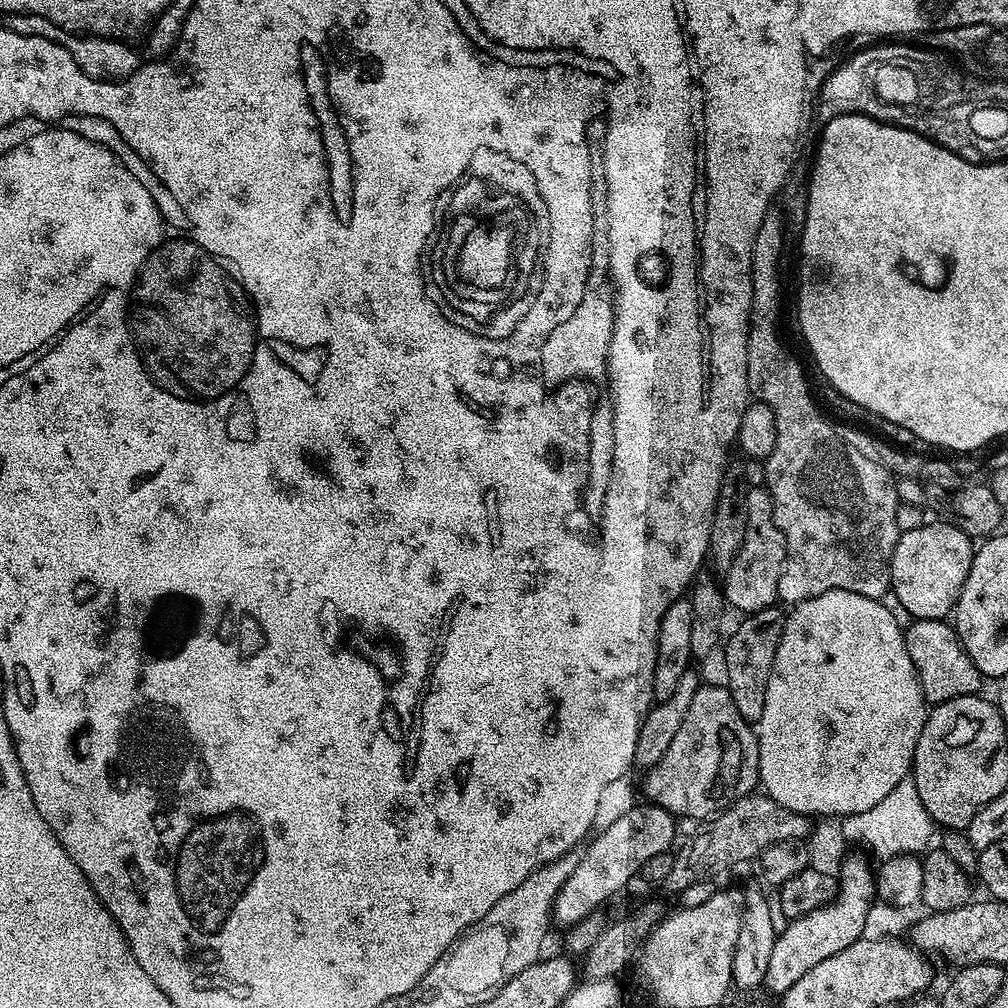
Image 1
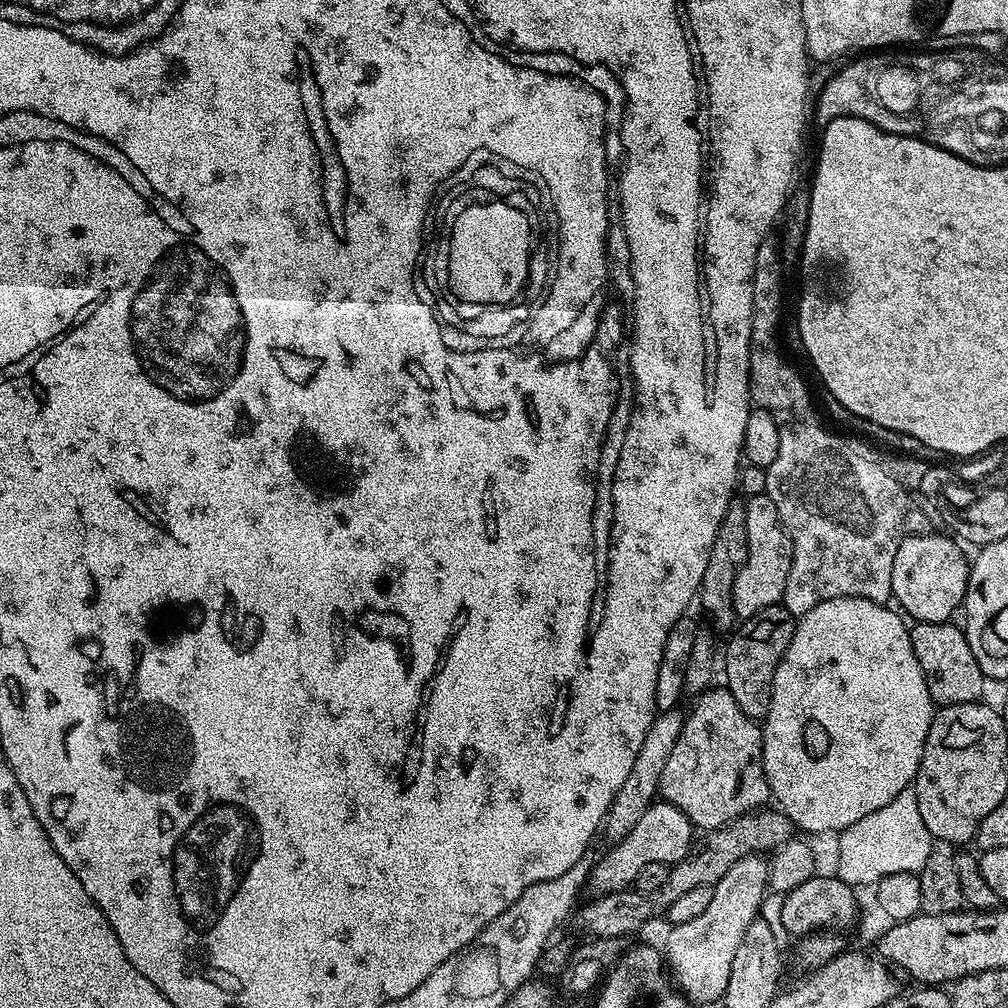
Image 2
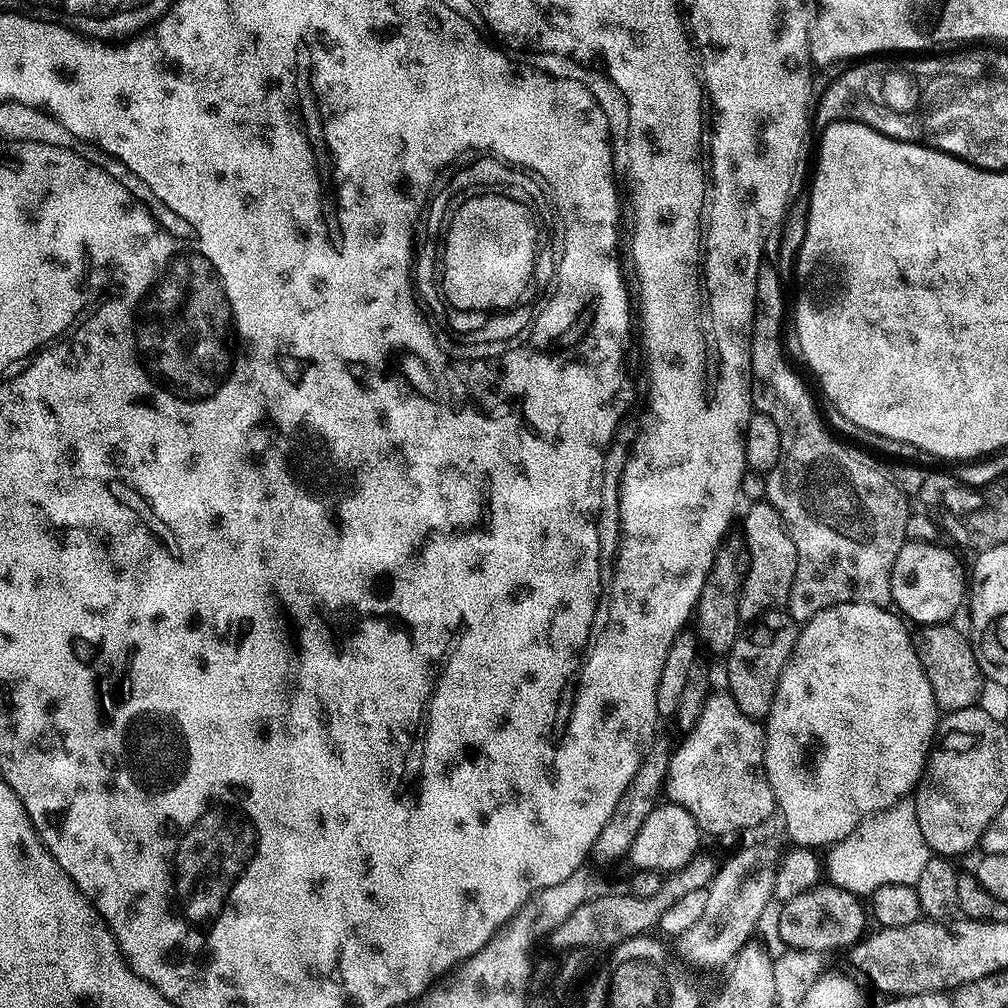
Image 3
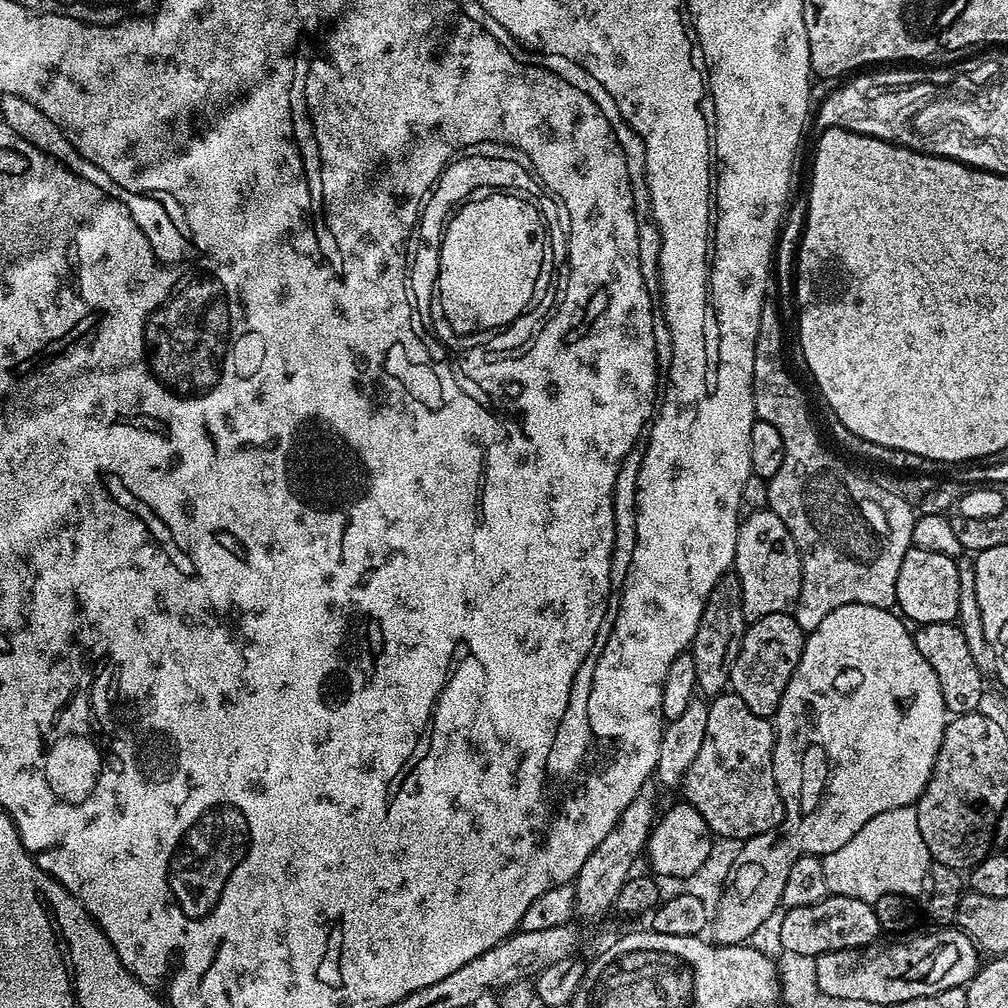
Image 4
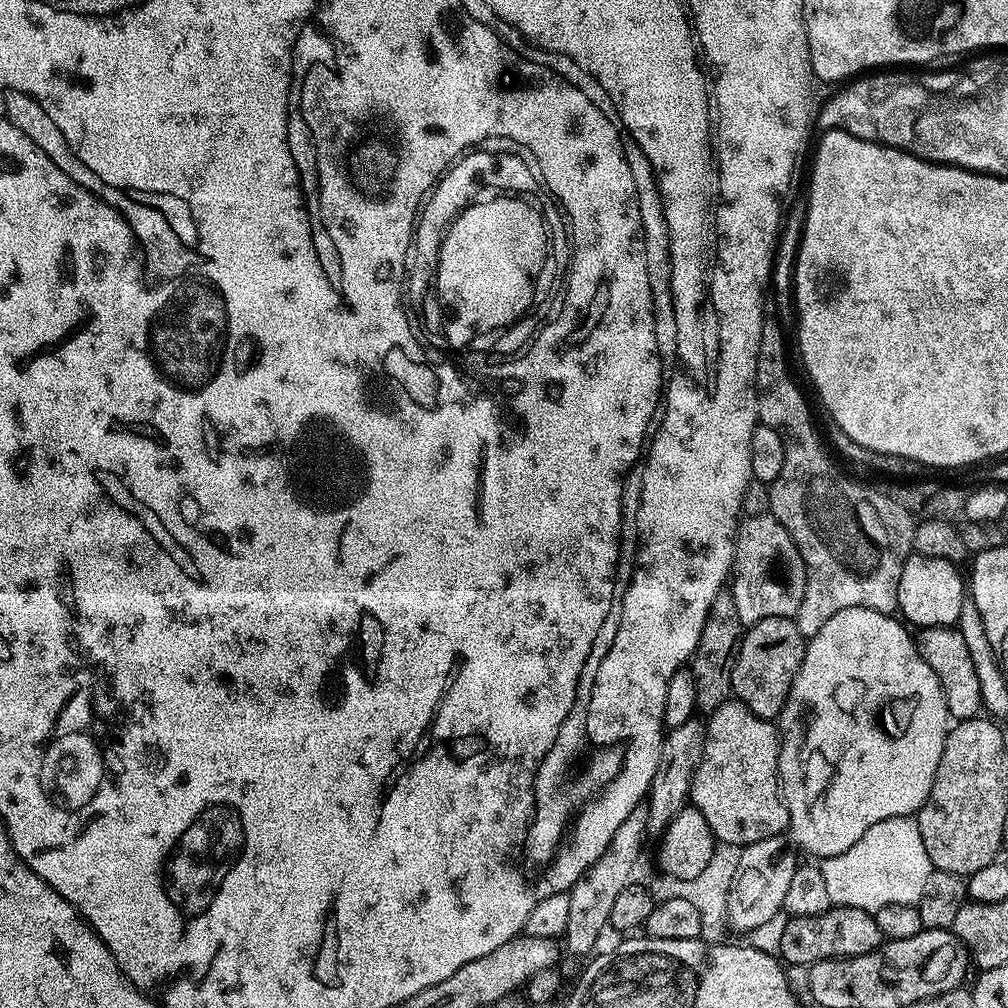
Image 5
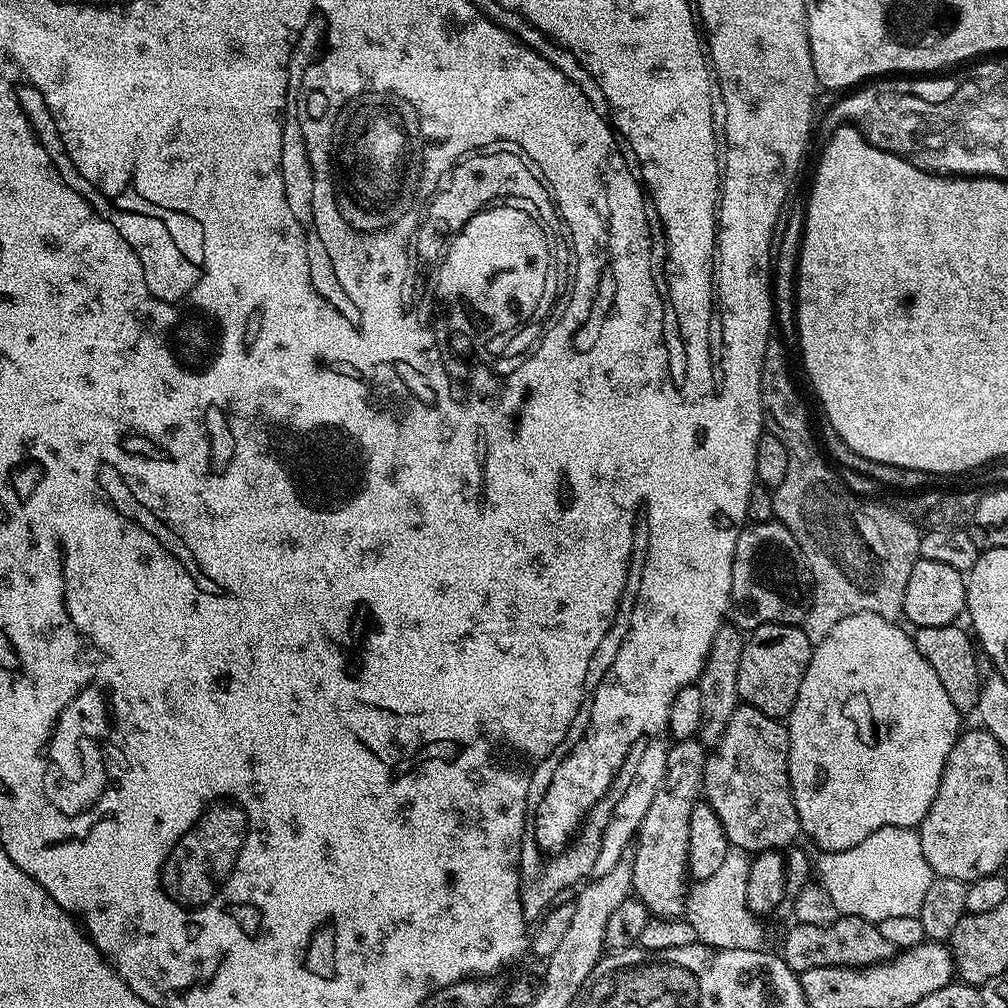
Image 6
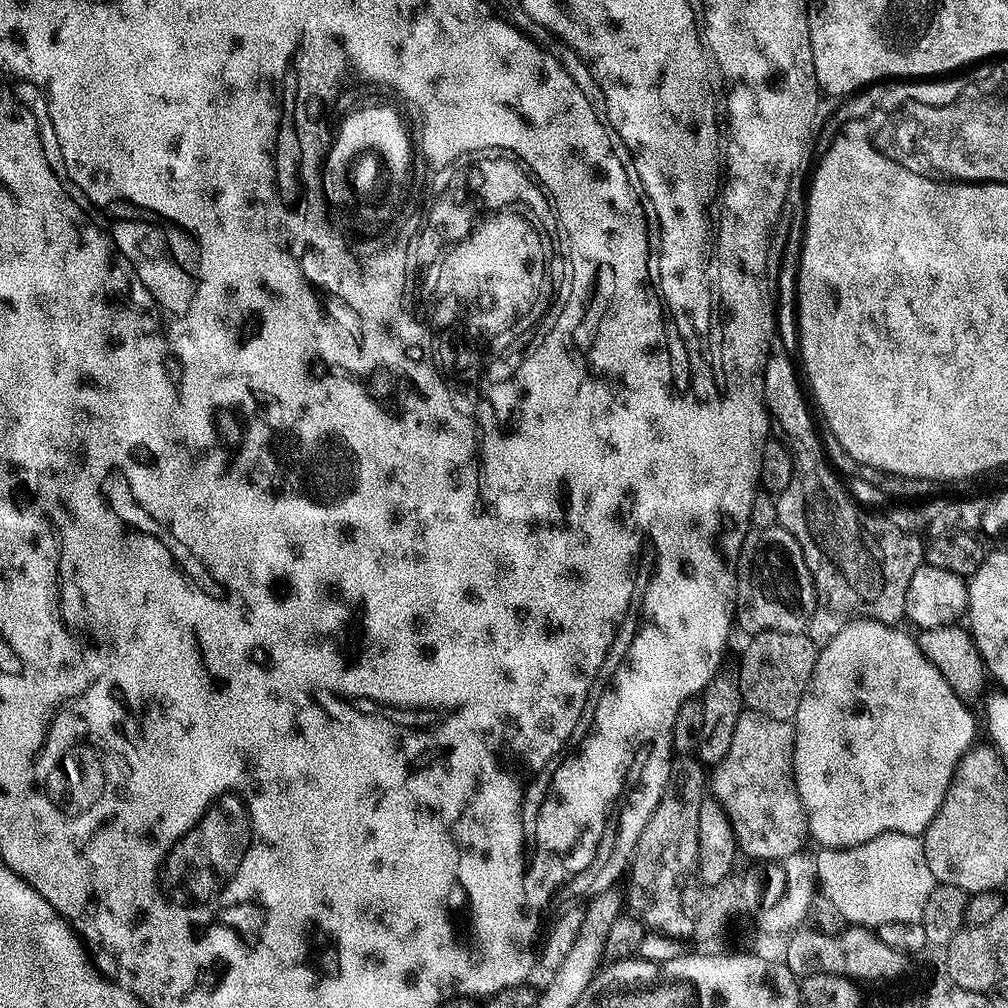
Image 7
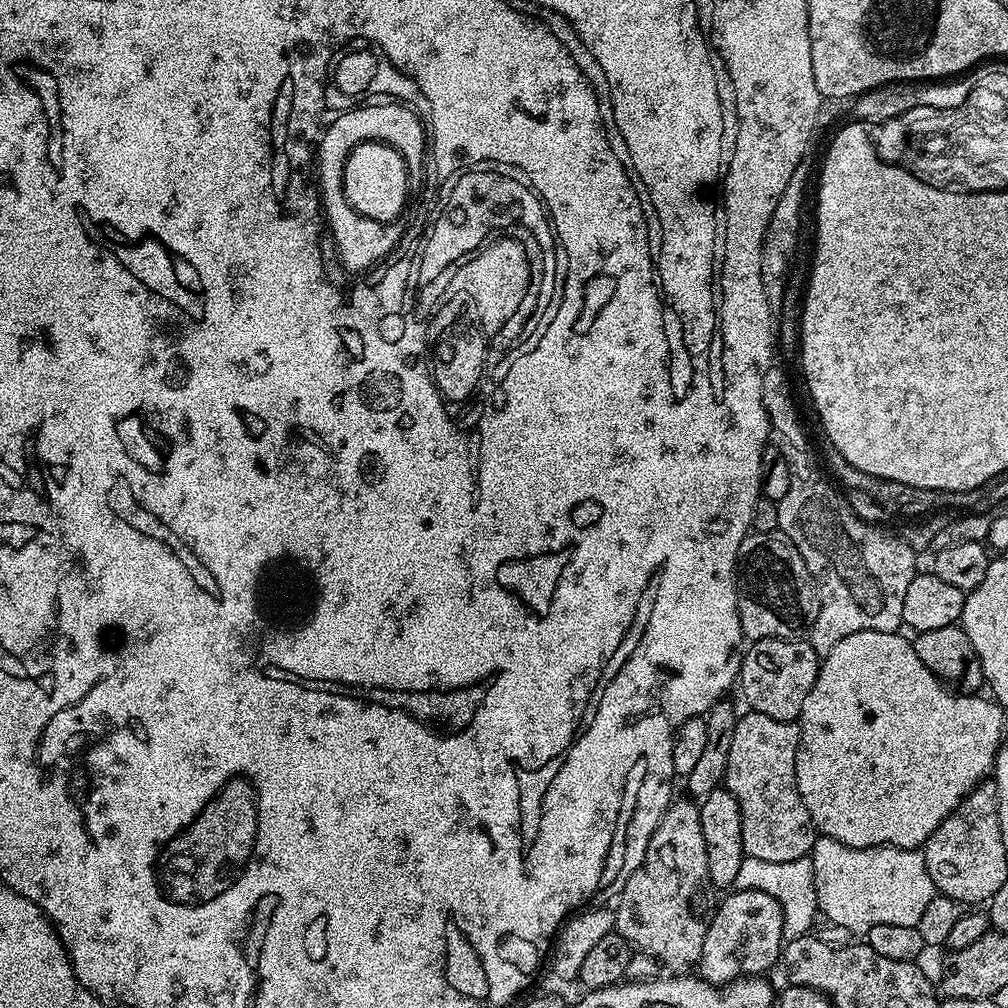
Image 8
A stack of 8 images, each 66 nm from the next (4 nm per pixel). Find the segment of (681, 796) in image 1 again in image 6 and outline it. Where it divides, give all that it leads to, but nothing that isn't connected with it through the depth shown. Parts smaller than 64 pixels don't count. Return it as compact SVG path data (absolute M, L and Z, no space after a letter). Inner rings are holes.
M741 703L714 751L704 761L702 796L714 814L718 814L729 845L741 847L749 854L795 845L801 831L798 810L792 801L792 787L788 785L787 727L762 714L762 710Z

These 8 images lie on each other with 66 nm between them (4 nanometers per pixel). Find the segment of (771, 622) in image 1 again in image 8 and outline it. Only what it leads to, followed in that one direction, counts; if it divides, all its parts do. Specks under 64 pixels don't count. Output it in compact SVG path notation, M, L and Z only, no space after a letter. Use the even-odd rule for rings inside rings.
M804 638L753 640L747 648L740 662L738 677L738 692L740 688L747 707L758 714L766 714L766 718L795 721L806 702L806 694L810 694L818 678L821 653L812 649L811 643Z

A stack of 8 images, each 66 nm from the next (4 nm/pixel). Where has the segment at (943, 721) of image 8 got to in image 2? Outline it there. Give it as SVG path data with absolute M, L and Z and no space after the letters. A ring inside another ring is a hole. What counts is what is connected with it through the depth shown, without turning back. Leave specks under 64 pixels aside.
M830 598L826 602L822 602L818 606L814 606L814 610L810 610L804 616L799 617L796 621L796 629L794 630L794 638L790 642L790 646L786 650L786 654L778 662L778 670L774 670L774 682L772 683L772 697L770 698L770 710L762 721L762 731L764 734L764 777L768 780L768 790L773 801L777 800L779 811L790 818L790 822L800 831L804 832L833 832L839 834L844 829L849 828L854 822L858 822L858 818L866 818L866 814L874 814L874 810L878 810L881 806L886 806L886 802L890 802L890 798L898 798L898 794L902 794L902 790L906 790L915 781L916 771L920 765L922 758L922 750L926 746L926 734L930 730L930 722L934 715L934 705L930 698L930 690L926 686L926 678L922 674L922 666L918 666L918 658L914 658L914 646L910 642L910 628L906 623L905 617L901 615L895 607L888 604L875 604L866 598Z

